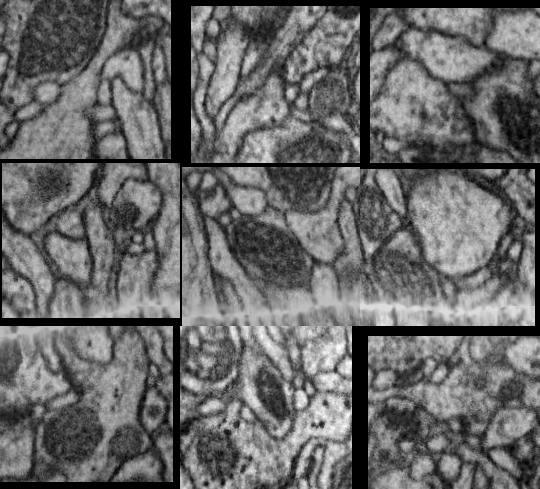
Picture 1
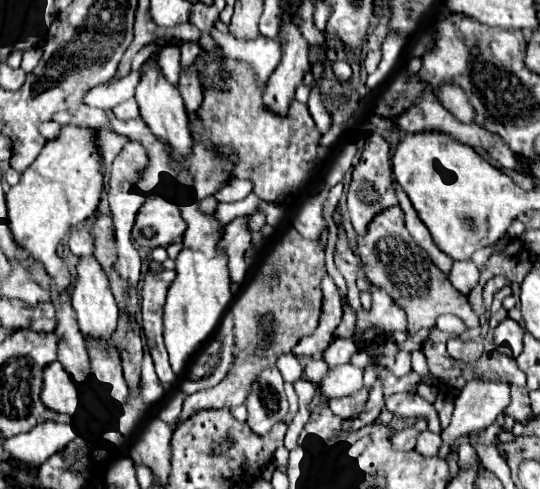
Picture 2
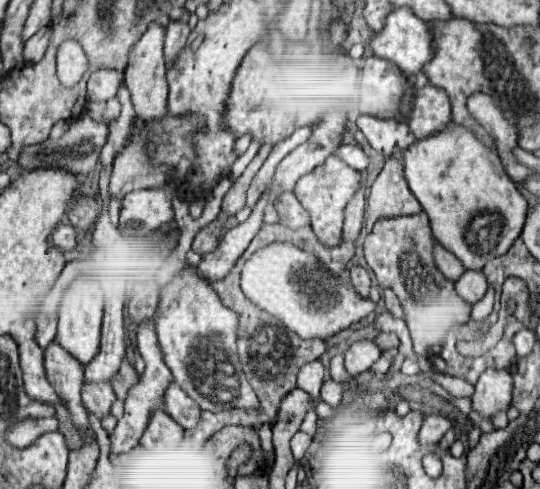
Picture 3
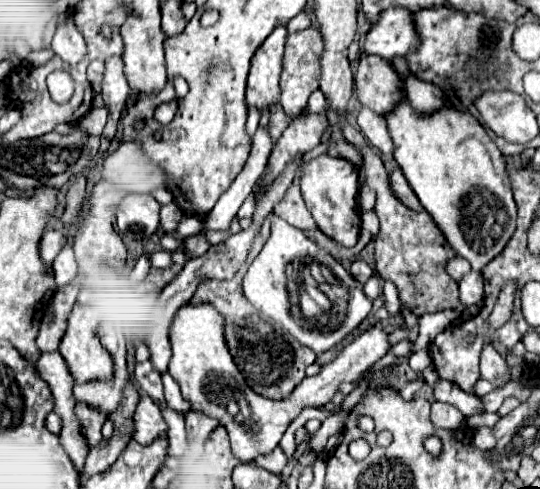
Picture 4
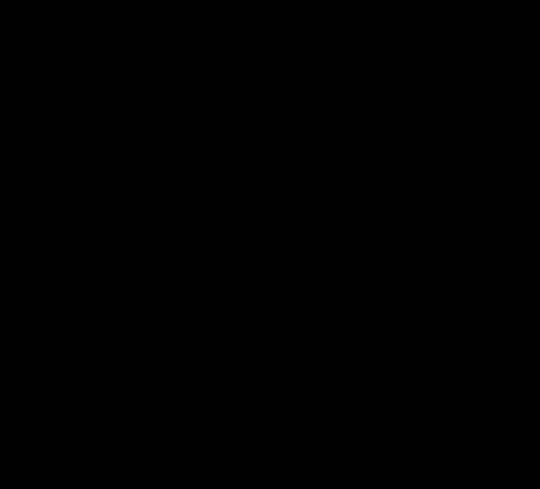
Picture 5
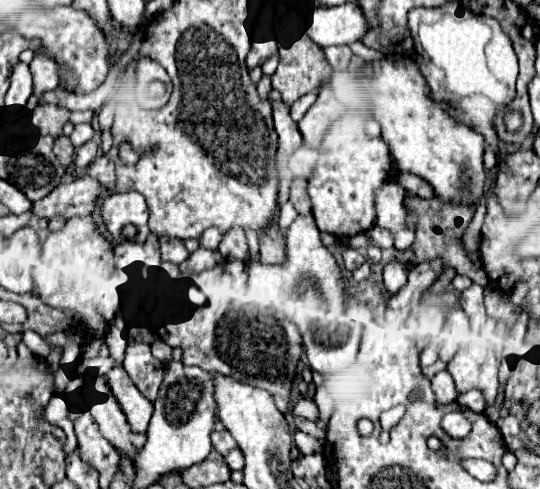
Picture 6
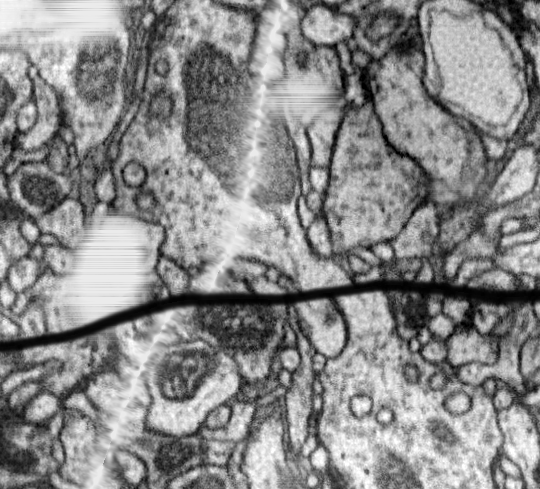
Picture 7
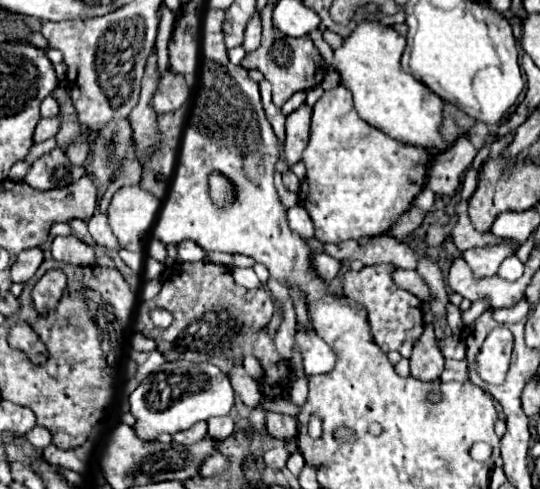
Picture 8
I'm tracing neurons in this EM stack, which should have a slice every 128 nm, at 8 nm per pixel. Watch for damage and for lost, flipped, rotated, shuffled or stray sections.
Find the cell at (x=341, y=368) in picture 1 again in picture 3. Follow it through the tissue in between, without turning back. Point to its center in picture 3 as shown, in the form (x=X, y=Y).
(x=359, y=358)

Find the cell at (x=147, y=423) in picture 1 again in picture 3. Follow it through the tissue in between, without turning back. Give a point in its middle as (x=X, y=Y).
(x=143, y=398)

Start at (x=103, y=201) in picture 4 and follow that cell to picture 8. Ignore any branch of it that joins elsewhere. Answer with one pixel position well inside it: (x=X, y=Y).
(x=105, y=352)

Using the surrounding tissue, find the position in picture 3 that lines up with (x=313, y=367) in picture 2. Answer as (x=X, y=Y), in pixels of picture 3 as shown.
(x=326, y=377)

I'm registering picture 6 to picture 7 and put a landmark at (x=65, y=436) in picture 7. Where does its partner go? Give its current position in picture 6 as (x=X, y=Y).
(x=76, y=444)

